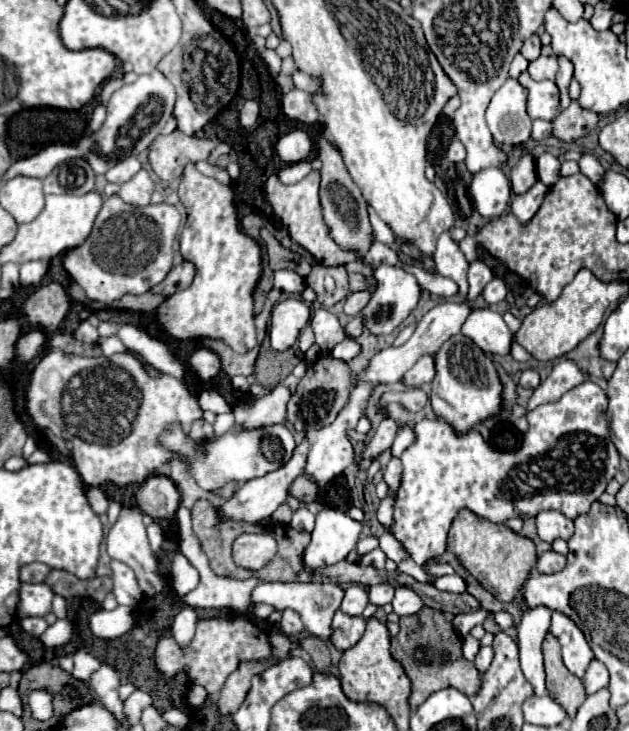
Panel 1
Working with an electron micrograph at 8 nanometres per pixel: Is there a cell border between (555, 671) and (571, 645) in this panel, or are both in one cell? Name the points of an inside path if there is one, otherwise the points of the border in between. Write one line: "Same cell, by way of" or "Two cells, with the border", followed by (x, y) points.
Two cells, with the border (549, 632), (560, 642), (562, 659), (566, 669), (578, 679), (583, 680)

